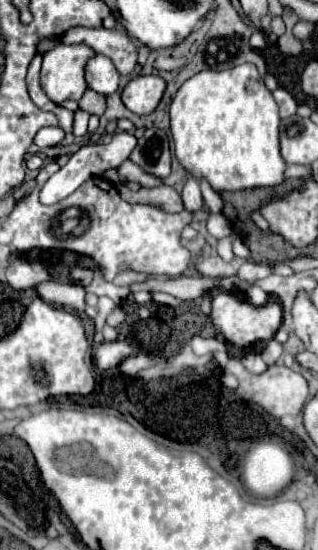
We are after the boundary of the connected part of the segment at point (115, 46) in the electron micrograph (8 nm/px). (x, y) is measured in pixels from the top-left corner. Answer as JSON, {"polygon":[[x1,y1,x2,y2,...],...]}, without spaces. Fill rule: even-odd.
{"polygon":[[72,27,64,33,62,43,84,43,92,47,96,53,102,53,112,59,114,67,120,75,130,75,136,67,136,49,130,43,130,39,116,31,116,29,104,29,104,27]]}

